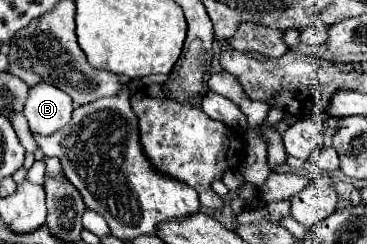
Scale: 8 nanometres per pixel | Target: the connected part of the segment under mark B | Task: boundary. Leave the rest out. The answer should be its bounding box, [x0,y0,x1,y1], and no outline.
[23,84,71,136]

